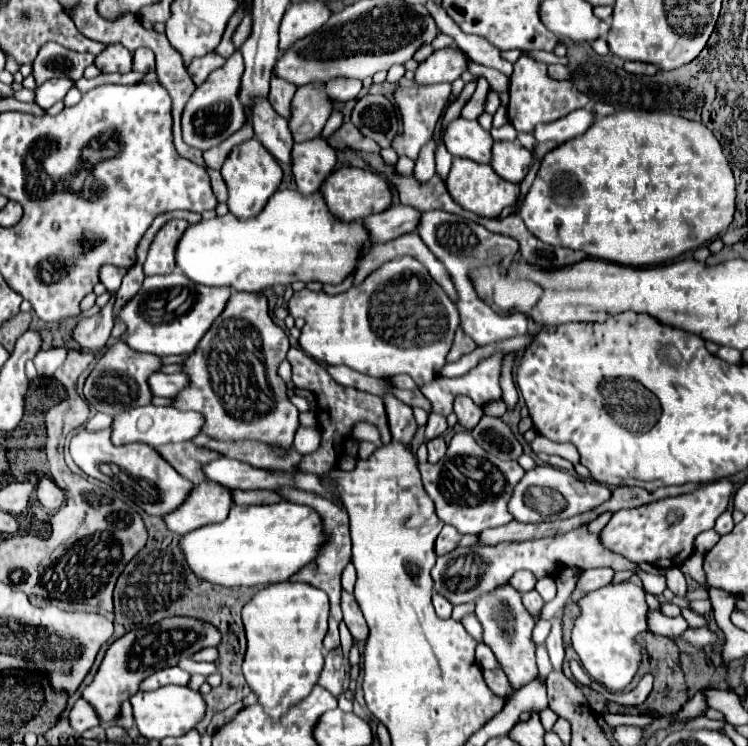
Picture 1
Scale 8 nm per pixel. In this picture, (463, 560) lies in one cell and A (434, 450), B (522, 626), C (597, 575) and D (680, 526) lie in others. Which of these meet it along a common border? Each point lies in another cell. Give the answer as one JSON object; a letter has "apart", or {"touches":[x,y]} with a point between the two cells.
{"A":"apart","B":{"touches":[489,592]},"C":{"touches":[600,567]},"D":{"touches":[615,552]}}

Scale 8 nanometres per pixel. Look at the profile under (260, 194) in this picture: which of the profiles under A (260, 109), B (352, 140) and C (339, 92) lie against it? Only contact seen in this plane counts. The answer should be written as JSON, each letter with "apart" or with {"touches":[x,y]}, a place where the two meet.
{"A":{"touches":[266,149]},"B":"apart","C":"apart"}

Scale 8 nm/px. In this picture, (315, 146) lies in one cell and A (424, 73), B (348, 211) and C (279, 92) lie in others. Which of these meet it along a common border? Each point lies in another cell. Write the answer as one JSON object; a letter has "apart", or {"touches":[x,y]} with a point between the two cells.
{"A":"apart","B":{"touches":[323,180]},"C":"apart"}

